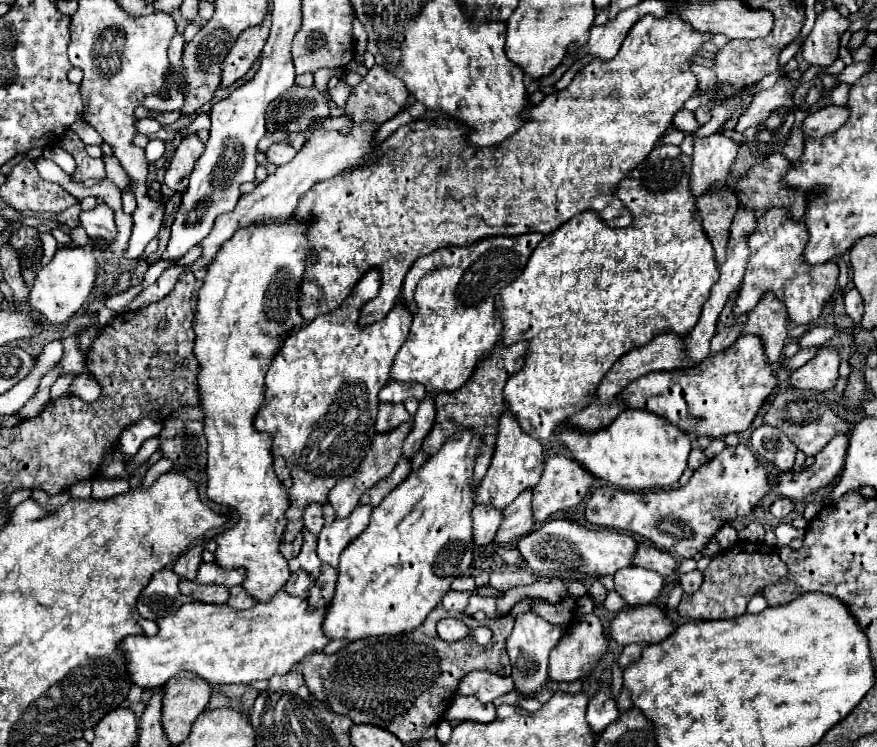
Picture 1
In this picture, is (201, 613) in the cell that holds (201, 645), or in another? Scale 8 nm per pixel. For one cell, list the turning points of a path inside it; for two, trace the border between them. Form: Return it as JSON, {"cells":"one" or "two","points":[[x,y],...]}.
{"cells":"one","points":[[199,629]]}

